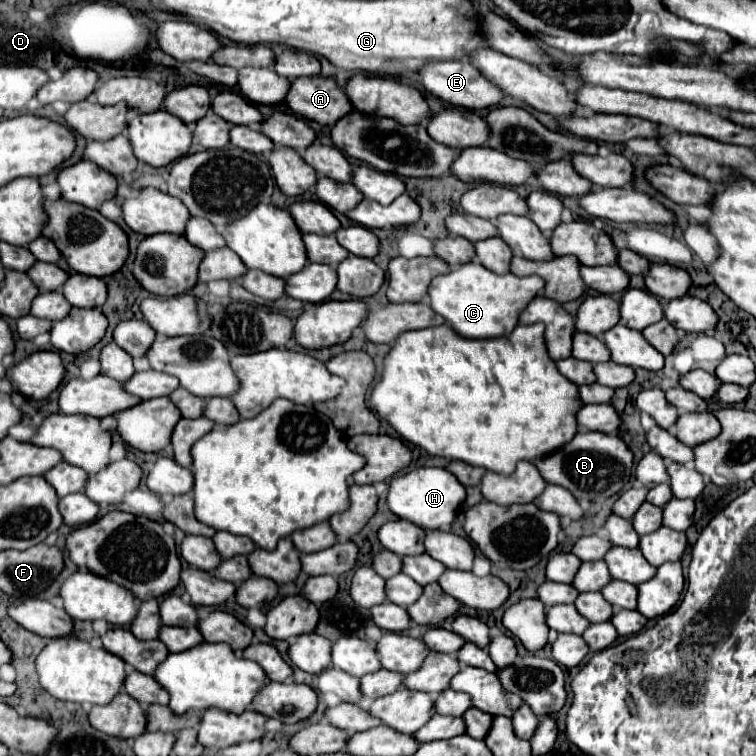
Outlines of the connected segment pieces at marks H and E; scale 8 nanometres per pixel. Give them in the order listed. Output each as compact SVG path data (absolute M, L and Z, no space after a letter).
M420 467L390 481L388 507L400 519L416 523L422 529L448 529L454 523L464 499L466 489L450 471L440 467Z
M438 61L438 63L430 63L420 71L422 77L422 85L428 93L432 93L434 97L442 99L444 103L456 105L456 107L464 107L464 109L484 109L484 107L492 107L498 105L502 99L500 89L490 83L486 77L482 77L482 73L478 69L474 69L472 63L468 61Z

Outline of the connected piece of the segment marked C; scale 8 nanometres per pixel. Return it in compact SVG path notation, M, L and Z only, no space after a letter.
M470 261L452 269L446 275L434 277L430 283L430 307L442 315L456 333L488 339L488 337L506 337L518 325L518 317L528 303L544 291L542 277L518 277L518 275L496 275L490 269L482 267L480 261Z

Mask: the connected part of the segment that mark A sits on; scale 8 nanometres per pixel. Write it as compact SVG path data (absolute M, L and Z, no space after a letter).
M326 77L296 79L286 97L286 105L296 115L330 127L354 109L346 91L340 89L334 79Z

